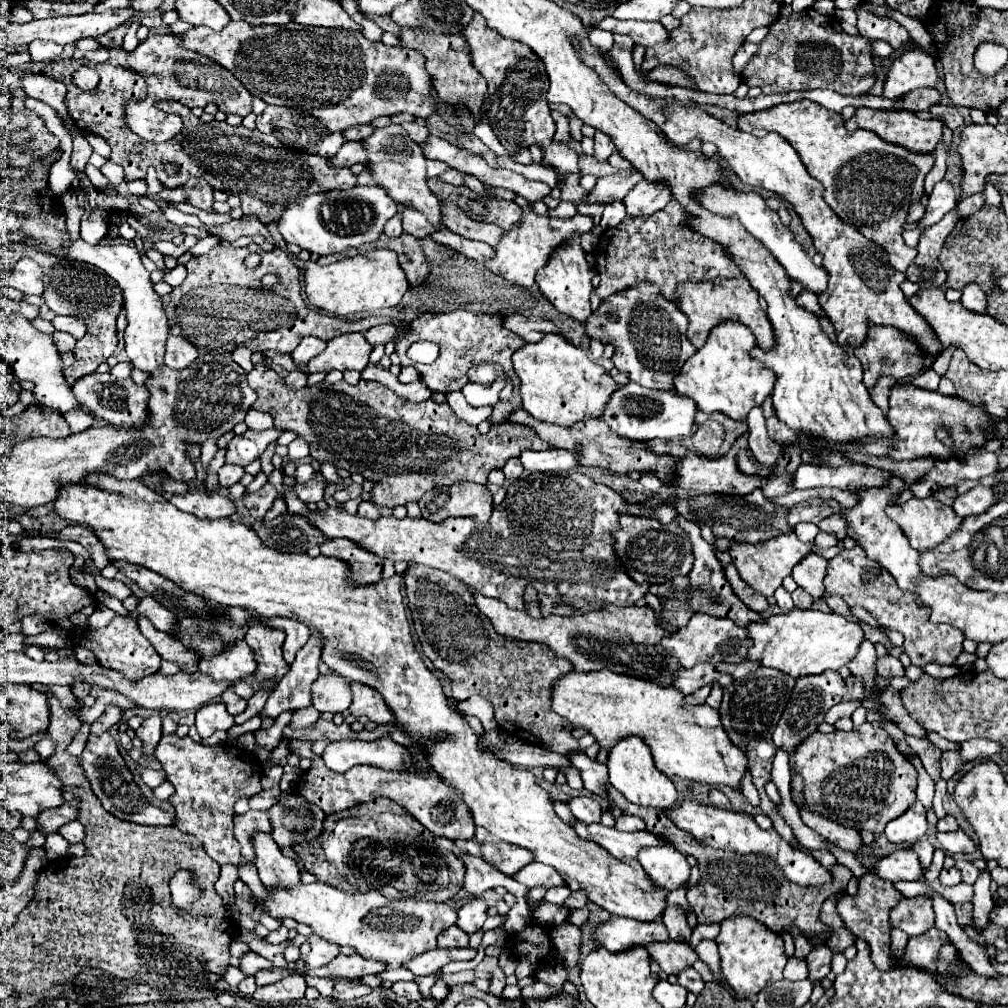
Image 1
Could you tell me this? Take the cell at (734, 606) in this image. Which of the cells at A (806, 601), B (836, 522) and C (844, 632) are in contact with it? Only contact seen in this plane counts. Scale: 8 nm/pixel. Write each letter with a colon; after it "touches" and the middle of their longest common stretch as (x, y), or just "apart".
A: apart
B: apart
C: touches (753, 622)

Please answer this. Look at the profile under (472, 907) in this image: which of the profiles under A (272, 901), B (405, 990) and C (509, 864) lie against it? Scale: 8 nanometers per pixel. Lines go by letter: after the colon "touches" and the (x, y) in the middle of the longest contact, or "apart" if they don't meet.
A: touches (457, 917)
B: apart
C: apart

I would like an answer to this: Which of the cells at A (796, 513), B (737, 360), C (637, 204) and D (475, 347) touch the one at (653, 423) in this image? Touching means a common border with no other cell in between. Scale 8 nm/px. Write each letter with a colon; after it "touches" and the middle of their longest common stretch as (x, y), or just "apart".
A: apart
B: touches (689, 397)
C: apart
D: apart

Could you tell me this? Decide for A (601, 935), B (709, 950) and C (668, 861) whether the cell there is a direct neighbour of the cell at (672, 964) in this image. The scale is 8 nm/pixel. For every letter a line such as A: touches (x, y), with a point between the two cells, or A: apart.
A: touches (657, 942)
B: touches (696, 953)
C: apart

